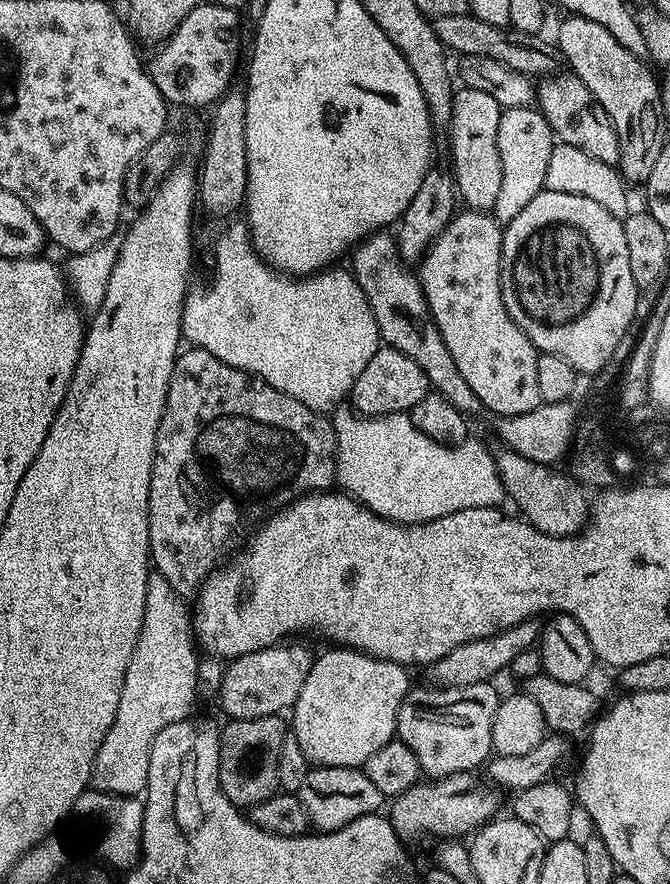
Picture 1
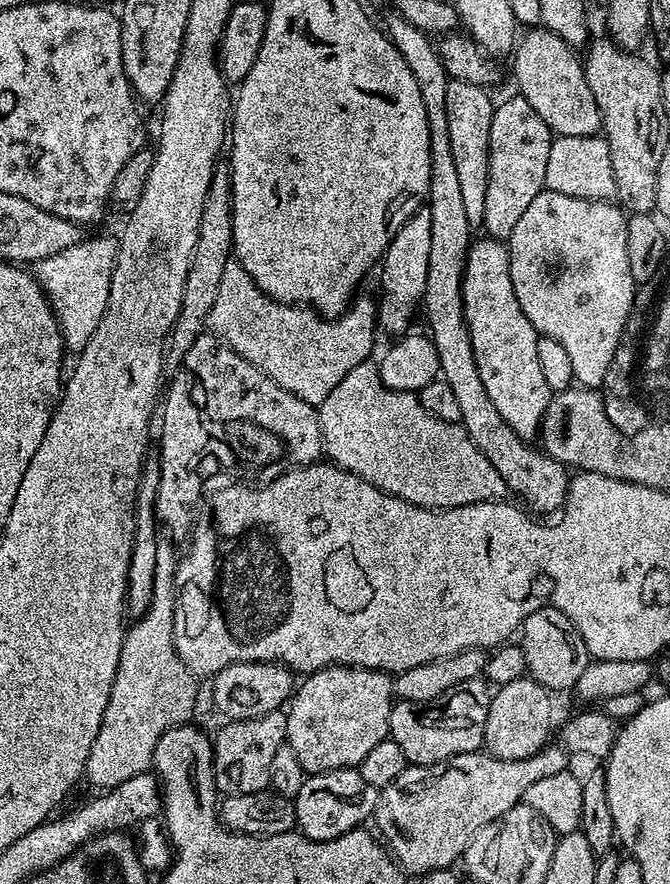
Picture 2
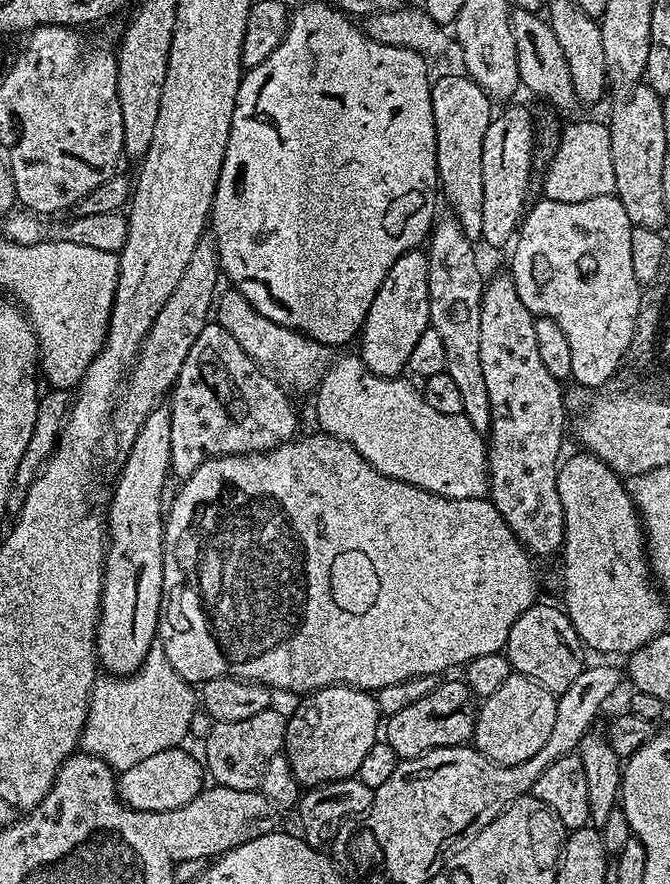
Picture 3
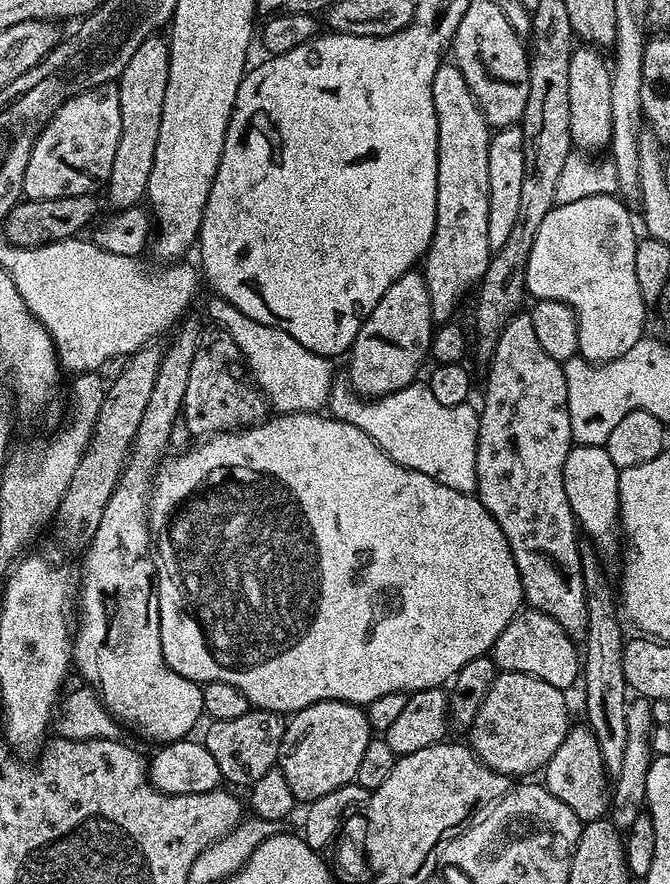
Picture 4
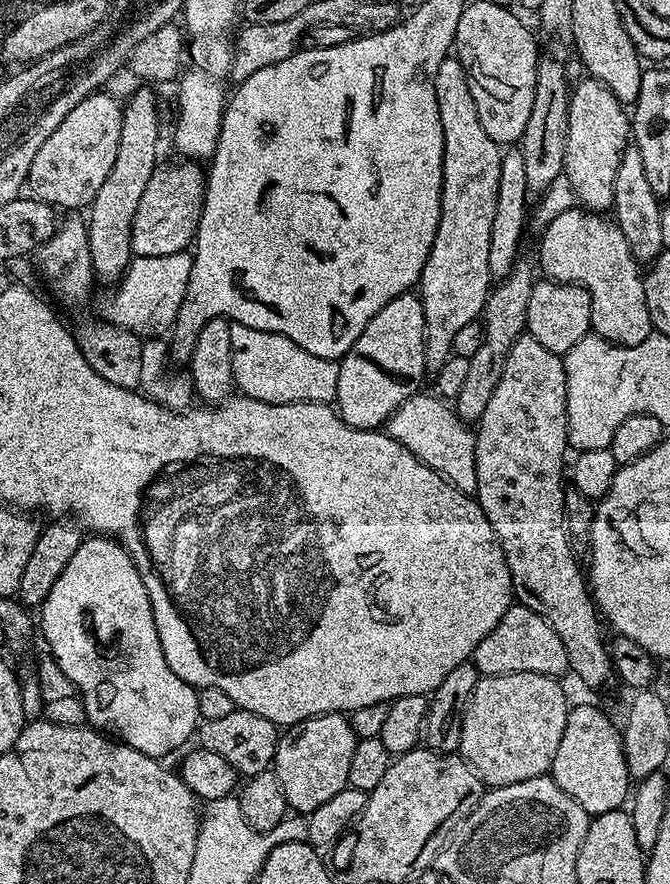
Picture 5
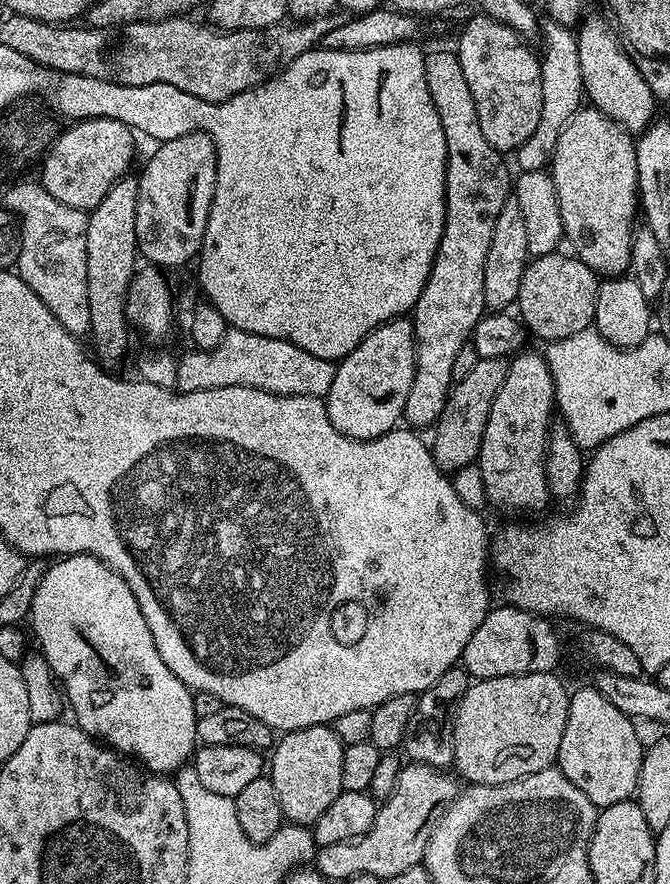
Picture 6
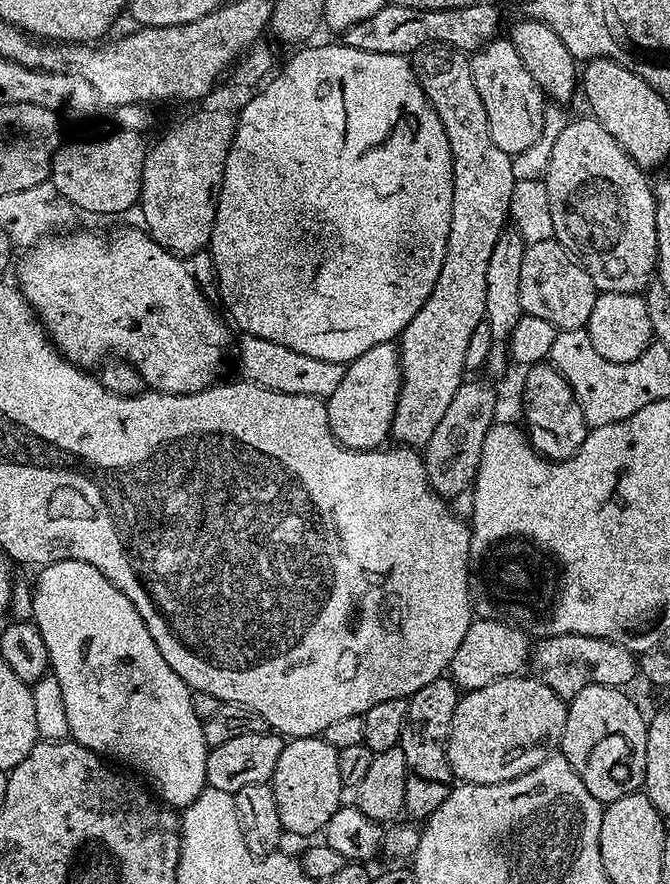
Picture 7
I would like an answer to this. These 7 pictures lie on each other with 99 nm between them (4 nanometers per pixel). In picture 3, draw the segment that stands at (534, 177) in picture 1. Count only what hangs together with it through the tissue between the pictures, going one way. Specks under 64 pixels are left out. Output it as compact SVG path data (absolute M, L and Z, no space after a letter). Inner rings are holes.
M512 104L493 115L482 142L482 234L480 240L500 248L517 235L526 216L528 187L532 184L532 147L534 146L534 112L530 107Z

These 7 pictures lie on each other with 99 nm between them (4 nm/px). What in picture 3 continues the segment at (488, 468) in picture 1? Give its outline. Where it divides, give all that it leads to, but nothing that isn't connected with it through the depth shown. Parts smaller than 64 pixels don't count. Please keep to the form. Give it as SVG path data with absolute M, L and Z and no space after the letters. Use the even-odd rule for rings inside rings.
M358 354L337 357L324 372L314 394L319 429L325 435L354 446L372 468L387 477L451 500L485 497L488 492L488 456L483 435L474 430L473 424L464 415L443 414L432 409L431 405L427 405L423 391L404 379L375 375Z

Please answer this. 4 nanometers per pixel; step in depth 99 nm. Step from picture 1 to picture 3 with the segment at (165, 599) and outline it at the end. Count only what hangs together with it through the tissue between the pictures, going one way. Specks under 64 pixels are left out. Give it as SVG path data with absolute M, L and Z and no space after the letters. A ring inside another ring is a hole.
M154 646L146 654L139 670L131 672L129 676L104 674L96 679L88 699L86 722L80 732L79 751L86 756L97 756L117 773L125 772L130 770L130 766L138 766L138 762L150 758L150 754L181 747L192 728L196 708L198 712L197 689L181 678L174 666L170 666L164 649Z

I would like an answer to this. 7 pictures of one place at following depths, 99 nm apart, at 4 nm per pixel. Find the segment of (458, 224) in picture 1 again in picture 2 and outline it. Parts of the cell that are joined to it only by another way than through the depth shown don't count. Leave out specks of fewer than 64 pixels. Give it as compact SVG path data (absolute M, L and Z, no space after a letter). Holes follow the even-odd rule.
M491 238L477 239L468 249L468 261L464 267L464 317L470 330L470 342L474 346L474 358L478 374L482 374L482 383L486 385L486 394L490 394L498 414L510 422L510 430L529 442L537 439L548 404L553 398L550 386L546 386L546 377L542 374L538 362L538 333L536 327L522 314L518 306L518 294L514 294L514 282L510 278L510 254L505 241Z

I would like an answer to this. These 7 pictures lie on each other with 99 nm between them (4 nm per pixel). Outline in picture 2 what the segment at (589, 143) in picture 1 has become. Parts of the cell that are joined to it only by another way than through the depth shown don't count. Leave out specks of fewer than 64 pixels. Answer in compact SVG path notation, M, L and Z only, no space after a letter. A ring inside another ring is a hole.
M532 26L519 37L514 49L512 72L516 75L519 95L534 106L534 111L556 136L595 136L601 131L600 107L594 102L590 82L586 82L584 61L577 49L571 48L549 28Z

